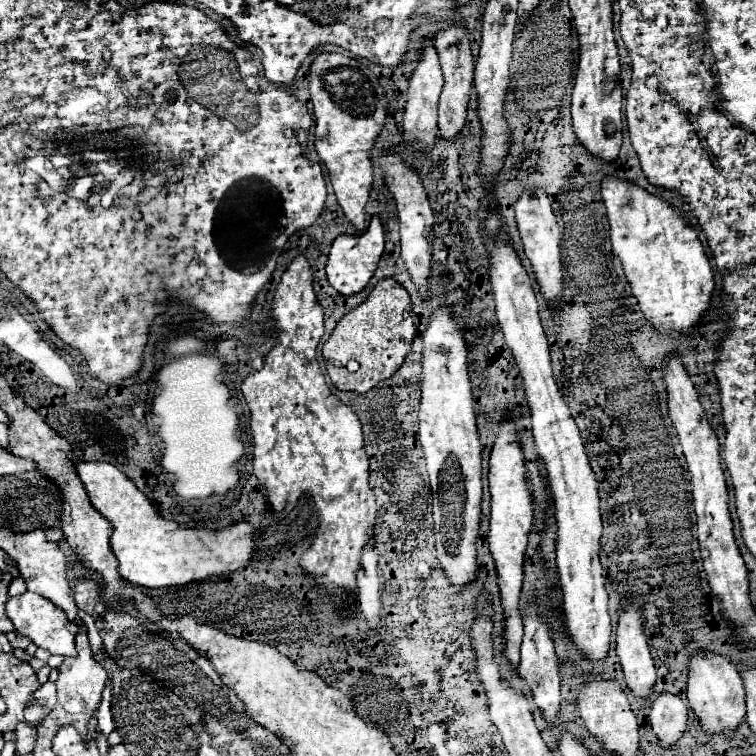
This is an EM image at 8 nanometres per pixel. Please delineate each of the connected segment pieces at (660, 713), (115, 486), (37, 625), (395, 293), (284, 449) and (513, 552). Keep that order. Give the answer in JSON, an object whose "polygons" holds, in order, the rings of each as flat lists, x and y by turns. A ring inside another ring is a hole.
{"polygons":[[[661,692,649,706,649,724,661,746,671,746,681,738,687,722,687,704,681,696]],[[79,462,77,474,93,506,113,524,111,548,119,560,119,574,135,586,167,588,205,580,209,576,231,574,245,568,253,560,253,554,257,554,259,532,247,520,229,524,223,530,189,528,165,518,155,508,153,500,113,464]],[[29,590,19,596,13,596,7,600,7,616,15,624,15,630,29,636,31,642,37,644,39,648,45,648,51,654,61,654,61,656,77,654,75,652,75,634,79,632,79,624,69,620,67,614,59,606,49,602,47,598,33,594]],[[383,278,369,292,367,300,347,312,331,332,329,340,323,344,323,358,327,364,327,374,339,390,353,390,365,394,381,380,389,378,405,360,411,350,411,340,415,336,413,310,409,292,393,278],[349,360,359,360,361,368,357,372,347,370]],[[303,254,295,256,281,276,281,282,273,298,273,322,277,330,277,342,263,360,263,368,251,372,241,392,251,410,253,432,253,474,265,488,265,495,273,512,291,512,301,496,309,496,319,516,319,530,311,548,301,556,303,572,317,578,317,584,327,590,353,592,357,588,355,572,361,566,361,548,373,542,373,524,377,514,375,494,369,488,369,458,363,448,361,422,355,412,343,404,325,384,321,368,317,364,315,348,323,336,323,308,315,300,311,266]],[[511,424,501,426,499,436,491,450,491,462,489,462,489,490,491,490,491,524,489,524,489,550,493,554,497,574,499,574,499,590,501,590,501,604,505,610,505,654,513,668,519,664,519,646,523,636,523,622,521,614,517,610,519,606,519,594,521,594,521,582,523,582,523,556,527,548,527,536,531,532,533,524,533,508,525,484,527,472,523,464,523,452,517,444,517,428]]]}

